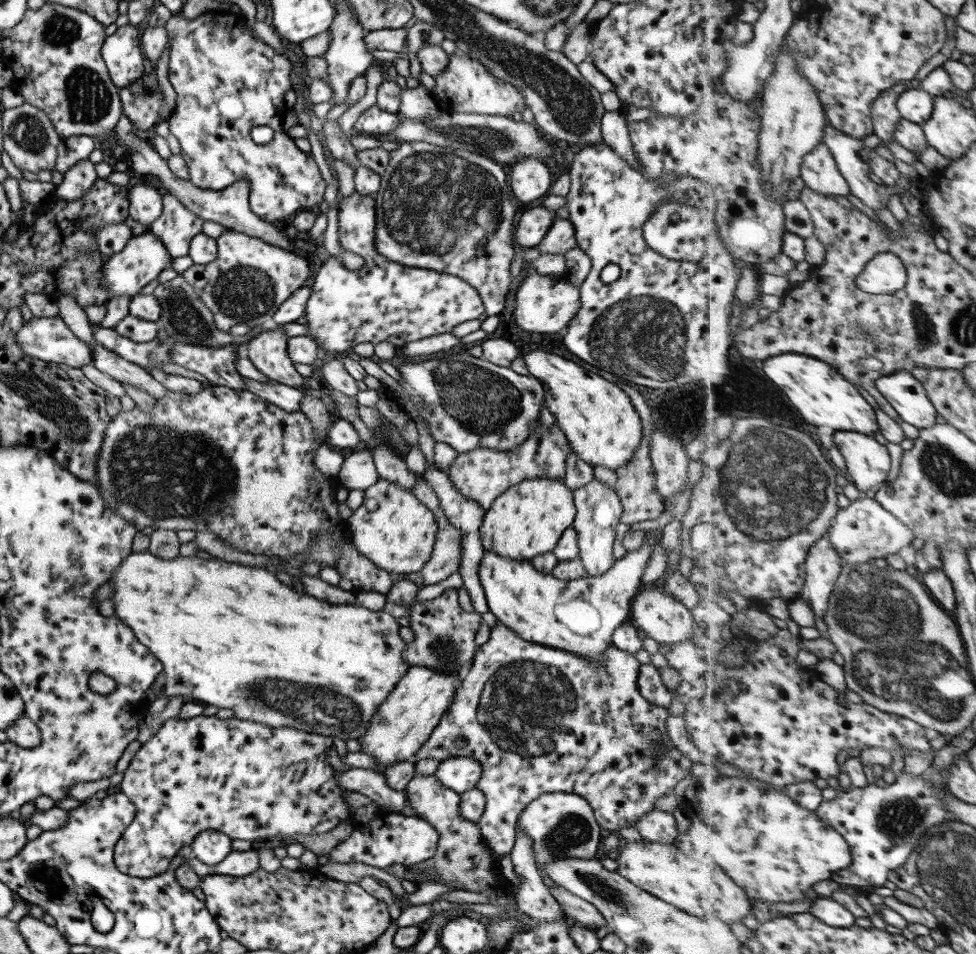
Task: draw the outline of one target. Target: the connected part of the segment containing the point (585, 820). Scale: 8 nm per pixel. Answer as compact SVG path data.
M547 792L530 801L518 818L518 828L532 840L536 864L540 873L554 858L592 859L600 844L601 826L595 820L586 799L574 793Z

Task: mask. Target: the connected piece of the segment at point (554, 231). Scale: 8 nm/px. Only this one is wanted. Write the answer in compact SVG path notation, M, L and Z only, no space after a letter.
M556 216L549 232L542 238L542 243L536 247L541 254L560 254L577 247L573 223L566 218Z

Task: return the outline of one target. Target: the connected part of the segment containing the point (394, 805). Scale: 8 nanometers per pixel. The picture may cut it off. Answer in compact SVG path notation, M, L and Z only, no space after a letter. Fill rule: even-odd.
M355 768L339 772L336 775L338 786L350 792L360 792L376 802L379 807L390 812L401 813L408 805L407 796L403 791L392 790L382 772L373 769Z

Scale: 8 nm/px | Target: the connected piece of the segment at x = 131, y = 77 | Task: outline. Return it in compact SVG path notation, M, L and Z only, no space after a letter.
M137 25L118 27L114 34L106 36L101 55L106 63L112 82L120 89L139 79L144 70L144 54L138 38Z

